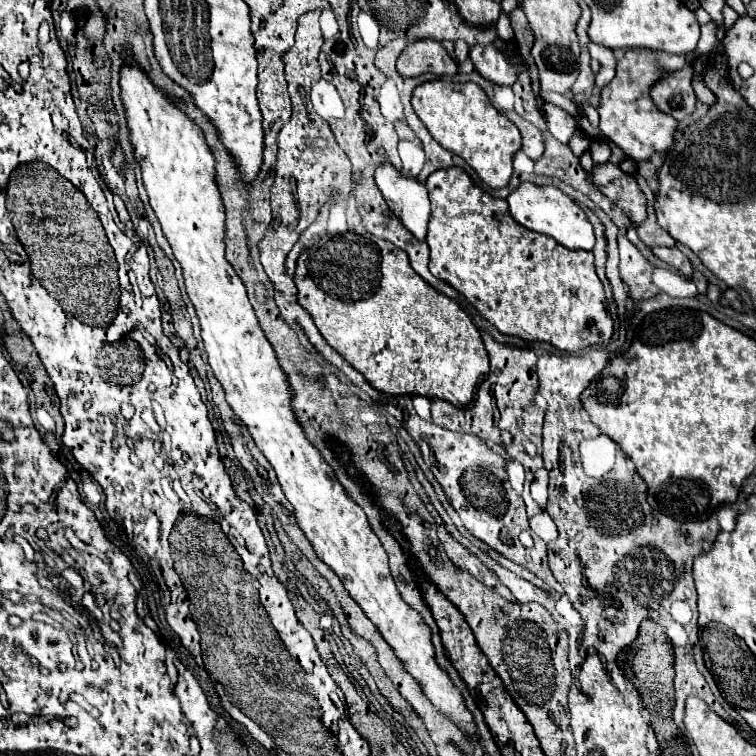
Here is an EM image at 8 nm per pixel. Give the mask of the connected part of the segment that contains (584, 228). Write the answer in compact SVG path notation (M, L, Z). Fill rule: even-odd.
M520 183L510 195L508 195L508 203L510 203L510 213L512 217L528 227L530 231L536 233L544 233L554 237L560 245L564 245L566 249L584 249L584 251L592 251L594 247L594 229L592 223L588 221L586 213L558 187L550 185L550 187L540 187L534 183Z

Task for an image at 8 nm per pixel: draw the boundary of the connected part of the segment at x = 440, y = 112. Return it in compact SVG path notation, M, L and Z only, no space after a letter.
M446 79L426 81L414 89L412 105L430 135L448 151L460 155L490 187L506 187L512 175L512 159L520 149L518 127L488 101L476 83L454 83Z

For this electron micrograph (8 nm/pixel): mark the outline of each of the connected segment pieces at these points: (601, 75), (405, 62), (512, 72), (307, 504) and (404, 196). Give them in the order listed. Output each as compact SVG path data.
M594 43L588 45L588 51L590 51L592 59L600 61L600 71L596 73L596 85L598 85L598 87L604 87L604 83L614 77L616 57L614 57L614 53L612 53L610 49L600 47L600 45L594 45Z
M414 41L410 43L398 57L398 73L402 77L414 77L422 73L432 75L452 75L456 73L456 65L452 65L452 57L446 53L440 41Z
M496 45L470 47L470 59L474 61L474 69L496 85L512 85L518 79L516 67Z
M128 53L124 57L126 59L124 59L122 71L120 71L120 87L122 87L122 103L126 107L126 119L128 119L128 127L130 127L130 139L134 145L134 155L142 167L142 181L144 181L144 187L150 195L150 205L158 217L162 233L172 247L172 255L182 265L188 297L190 297L190 301L196 309L196 315L200 319L200 325L202 325L202 339L204 339L204 347L208 353L208 361L210 361L210 367L212 367L216 379L224 387L228 405L242 419L242 423L248 427L254 443L266 455L272 469L276 471L278 483L280 483L286 499L294 507L296 523L304 531L308 541L312 543L320 561L324 561L340 577L340 581L344 583L350 597L364 609L366 617L376 625L376 629L380 631L384 641L394 649L394 653L400 659L400 663L404 665L404 669L420 683L424 697L432 705L436 705L436 709L442 715L446 715L464 733L464 737L468 741L478 743L480 735L476 729L476 721L474 721L472 713L468 711L462 693L454 687L448 673L444 669L440 669L440 665L436 663L430 627L424 623L424 619L418 615L418 611L414 611L410 605L406 605L402 601L402 597L394 585L394 579L390 575L390 569L388 569L388 555L386 555L384 547L380 545L380 539L374 535L374 531L366 519L366 513L360 509L360 505L354 499L350 499L346 495L344 487L340 485L340 481L334 475L334 469L322 459L320 451L308 441L308 437L304 435L304 431L294 415L294 409L292 409L294 393L292 393L292 387L288 385L286 373L280 367L272 345L264 337L264 331L260 329L260 323L254 315L254 309L246 297L244 283L240 281L240 277L236 275L236 271L232 269L232 265L224 257L224 247L226 247L224 245L224 235L226 235L224 233L224 219L226 219L226 215L224 215L224 205L220 199L218 185L214 181L216 161L214 161L208 145L204 143L204 135L202 135L200 127L194 125L176 105L172 105L160 87L152 85L152 81L146 77L146 73L136 63L130 61Z
M388 163L380 165L374 177L390 211L416 239L424 241L430 219L430 199L426 185L418 179L404 177L394 165Z

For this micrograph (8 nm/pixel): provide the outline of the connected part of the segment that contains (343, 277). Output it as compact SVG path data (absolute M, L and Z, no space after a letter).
M348 231L334 235L302 251L294 283L298 287L298 303L312 315L326 341L380 393L426 395L466 407L474 397L476 385L488 377L488 353L468 313L454 299L432 289L410 267L408 255L394 243L370 233Z

